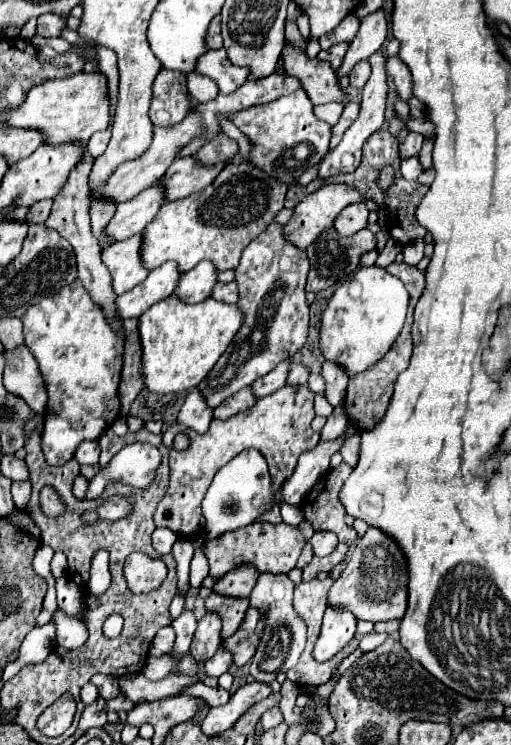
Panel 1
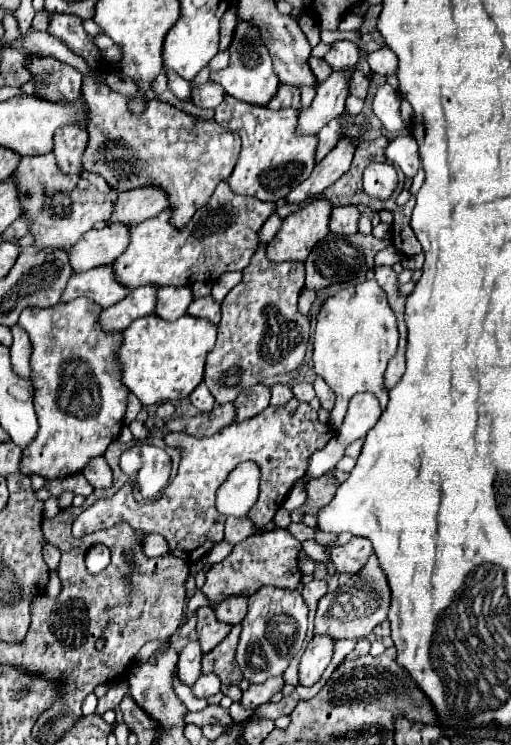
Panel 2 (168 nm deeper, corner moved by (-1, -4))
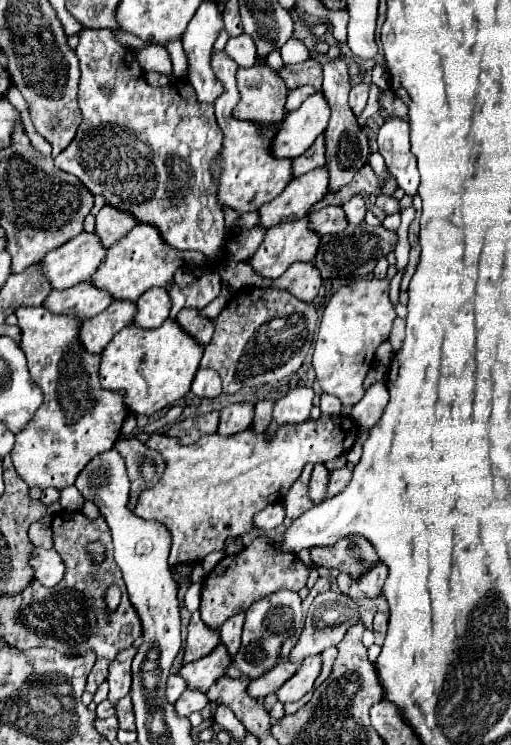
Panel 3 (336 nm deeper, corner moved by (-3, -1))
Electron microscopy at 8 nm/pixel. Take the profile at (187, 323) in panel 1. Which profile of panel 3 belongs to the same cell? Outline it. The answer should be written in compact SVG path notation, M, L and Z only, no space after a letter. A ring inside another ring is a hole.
M173 318L165 320L157 328L139 328L131 324L117 332L101 352L99 378L103 388L125 392L125 404L129 410L151 416L165 406L173 406L191 390L201 358L203 344L199 344Z

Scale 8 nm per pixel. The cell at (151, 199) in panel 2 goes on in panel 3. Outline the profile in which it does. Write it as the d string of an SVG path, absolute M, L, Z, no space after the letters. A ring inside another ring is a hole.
M105 204L101 208L101 212L95 216L97 220L97 234L101 238L103 244L113 246L117 240L121 240L135 224L137 224L137 218L131 216L129 212L123 212L119 208L113 208L111 204Z

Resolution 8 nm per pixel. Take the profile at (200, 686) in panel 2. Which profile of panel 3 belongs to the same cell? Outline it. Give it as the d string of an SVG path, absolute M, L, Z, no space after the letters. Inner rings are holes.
M189 688L187 692L183 692L183 696L175 702L175 708L179 712L179 716L189 716L195 710L203 710L207 704L207 694L201 690L193 690Z

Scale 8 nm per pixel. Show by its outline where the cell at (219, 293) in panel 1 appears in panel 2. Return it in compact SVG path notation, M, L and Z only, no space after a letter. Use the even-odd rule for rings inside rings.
M213 297L195 299L195 301L189 305L187 315L199 317L199 319L209 319L213 325L217 325L219 319L221 319L221 303L213 301Z

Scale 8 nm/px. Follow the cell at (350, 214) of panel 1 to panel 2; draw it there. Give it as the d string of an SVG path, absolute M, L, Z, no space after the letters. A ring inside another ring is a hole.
M335 207L331 211L329 229L333 233L353 235L353 233L357 233L357 219L359 219L359 209L357 207Z

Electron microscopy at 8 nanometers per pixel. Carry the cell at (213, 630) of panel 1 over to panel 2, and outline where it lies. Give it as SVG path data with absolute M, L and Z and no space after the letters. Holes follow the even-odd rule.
M197 643L185 645L181 649L179 663L177 663L177 667L183 667L183 671L177 671L177 677L181 679L181 683L191 687L199 679L199 675L201 675L201 657L203 655L201 655L201 649L199 649Z

